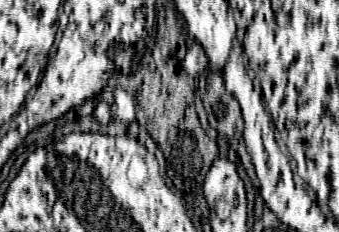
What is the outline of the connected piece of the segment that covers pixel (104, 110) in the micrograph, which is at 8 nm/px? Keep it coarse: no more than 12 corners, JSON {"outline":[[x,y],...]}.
{"outline":[[98,102],[94,116],[102,126],[108,126],[112,120],[110,106]]}

